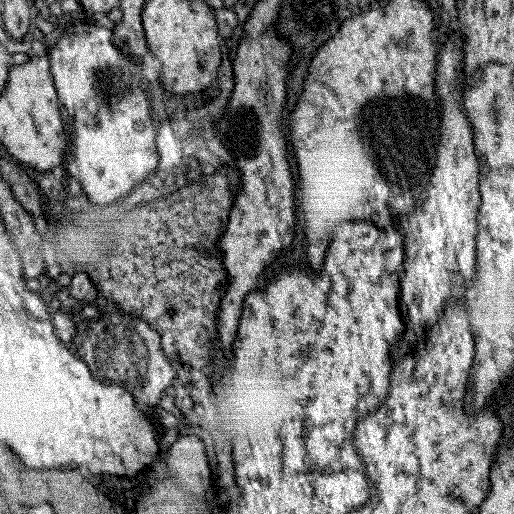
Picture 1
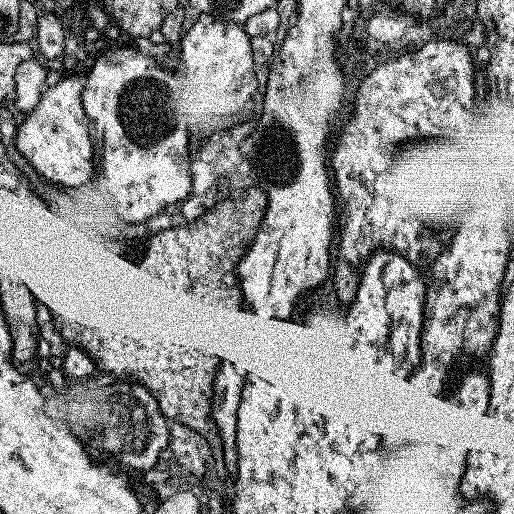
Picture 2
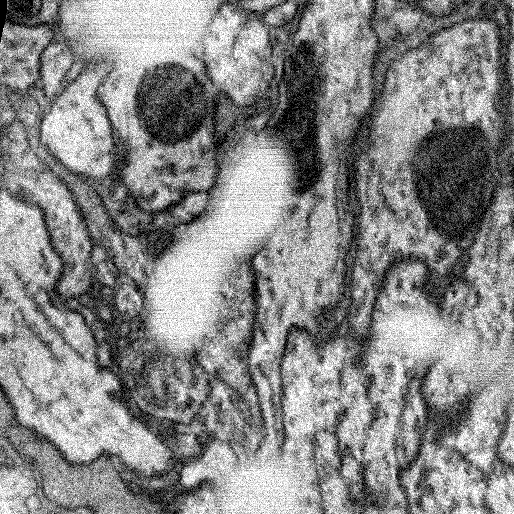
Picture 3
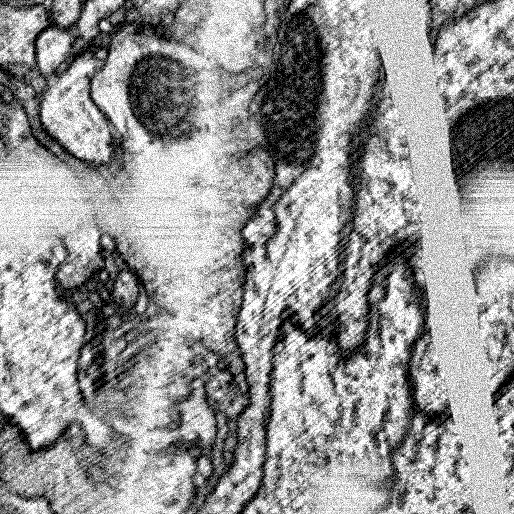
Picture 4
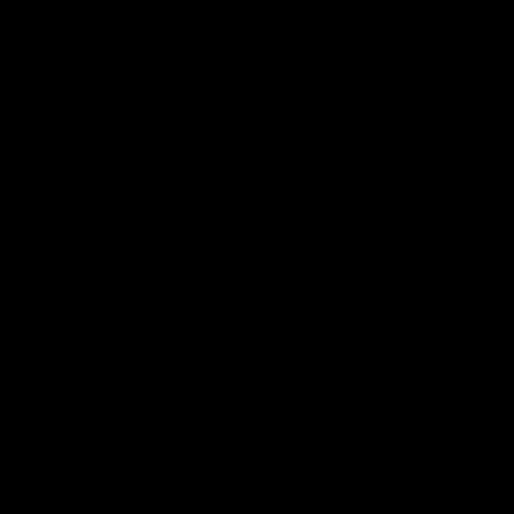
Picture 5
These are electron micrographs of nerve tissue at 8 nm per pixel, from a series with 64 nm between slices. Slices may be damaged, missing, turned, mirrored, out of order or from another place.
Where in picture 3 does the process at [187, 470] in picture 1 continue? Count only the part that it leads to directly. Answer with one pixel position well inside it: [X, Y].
[219, 464]

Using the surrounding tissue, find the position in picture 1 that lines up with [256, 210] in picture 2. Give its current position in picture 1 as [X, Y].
[224, 187]

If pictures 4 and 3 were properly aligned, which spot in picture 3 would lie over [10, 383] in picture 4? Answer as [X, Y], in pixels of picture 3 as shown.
[33, 394]

